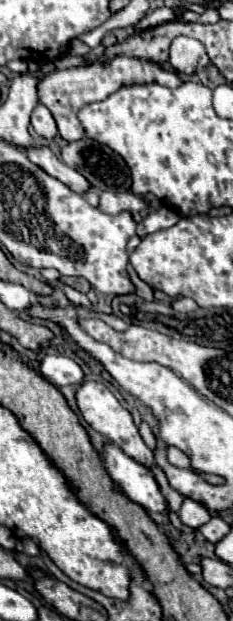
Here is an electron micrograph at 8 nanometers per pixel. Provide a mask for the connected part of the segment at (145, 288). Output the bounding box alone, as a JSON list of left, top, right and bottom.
[127,264,153,300]

